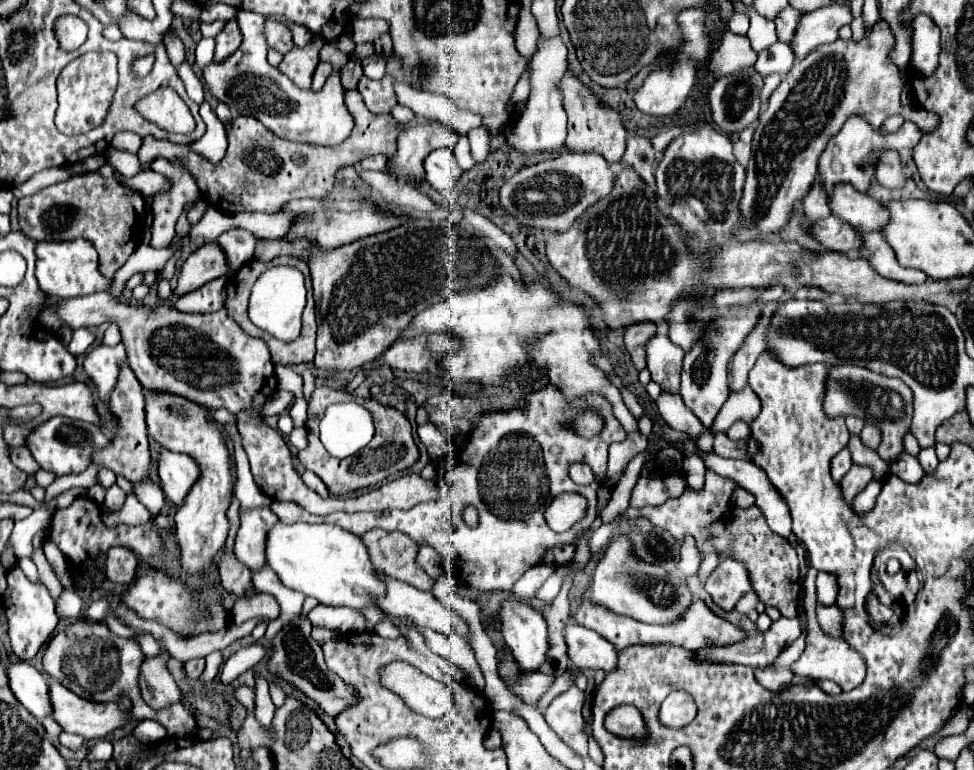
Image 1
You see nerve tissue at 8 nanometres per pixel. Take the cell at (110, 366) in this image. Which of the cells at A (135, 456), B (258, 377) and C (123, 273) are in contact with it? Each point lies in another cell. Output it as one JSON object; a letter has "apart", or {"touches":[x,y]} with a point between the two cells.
{"A":{"touches":[116,378]},"B":{"touches":[124,349]},"C":"apart"}

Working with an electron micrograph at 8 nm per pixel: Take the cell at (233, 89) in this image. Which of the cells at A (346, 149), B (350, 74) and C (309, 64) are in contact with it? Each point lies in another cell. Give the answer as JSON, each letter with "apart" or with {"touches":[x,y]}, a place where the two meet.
{"A":{"touches":[304,141]},"B":{"touches":[340,80]},"C":{"touches":[292,80]}}

